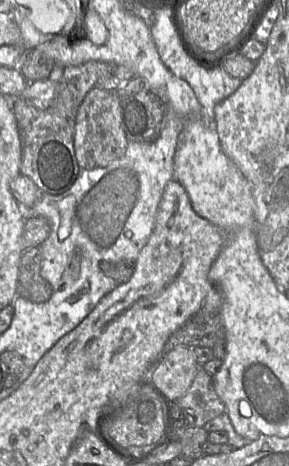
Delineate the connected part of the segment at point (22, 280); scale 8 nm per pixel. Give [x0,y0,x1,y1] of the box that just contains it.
[17,247,53,303]

